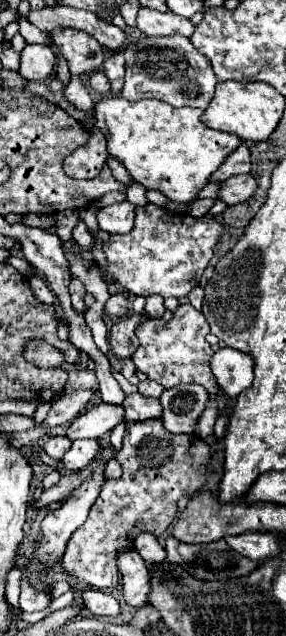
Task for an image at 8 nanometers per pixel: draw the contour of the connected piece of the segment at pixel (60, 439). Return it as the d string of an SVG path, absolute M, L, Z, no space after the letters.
M53 435L53 437L49 437L49 439L45 441L45 445L43 445L45 453L47 453L51 459L55 459L55 461L61 461L63 455L69 451L69 447L71 447L71 441L69 441L65 435Z

